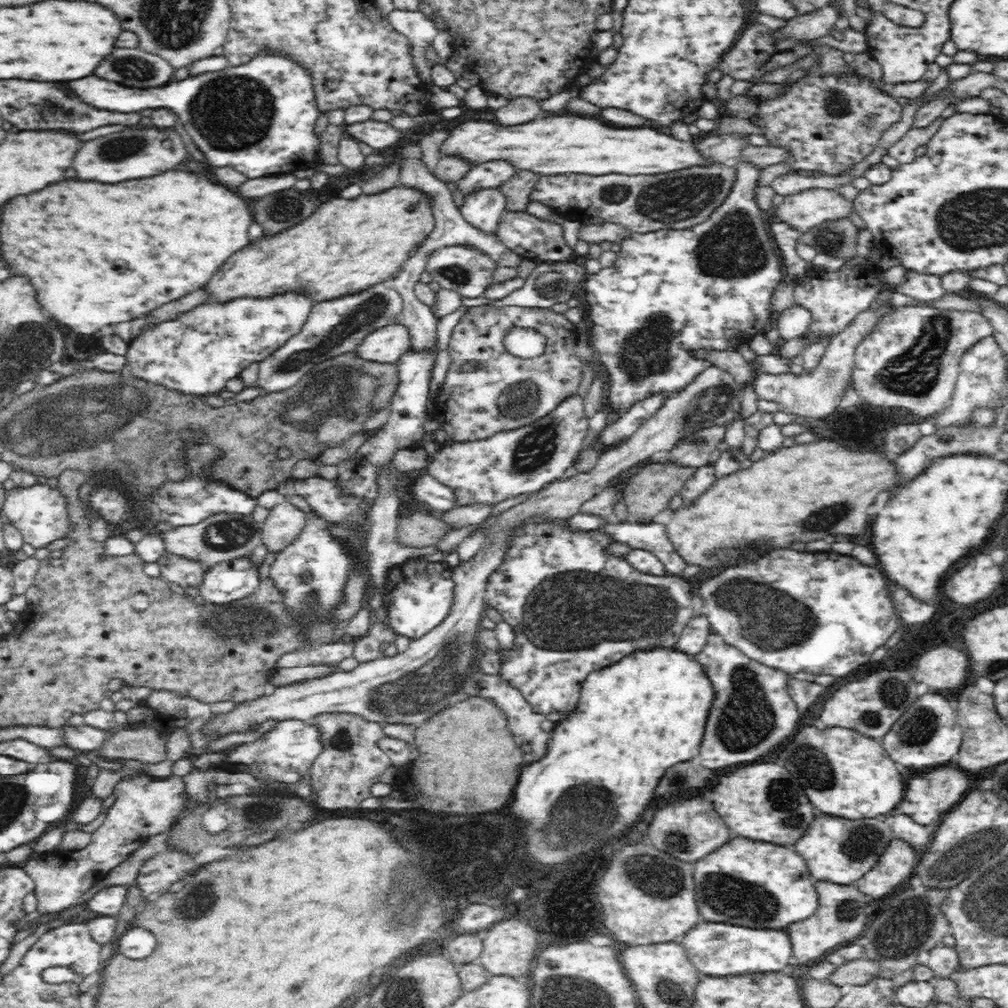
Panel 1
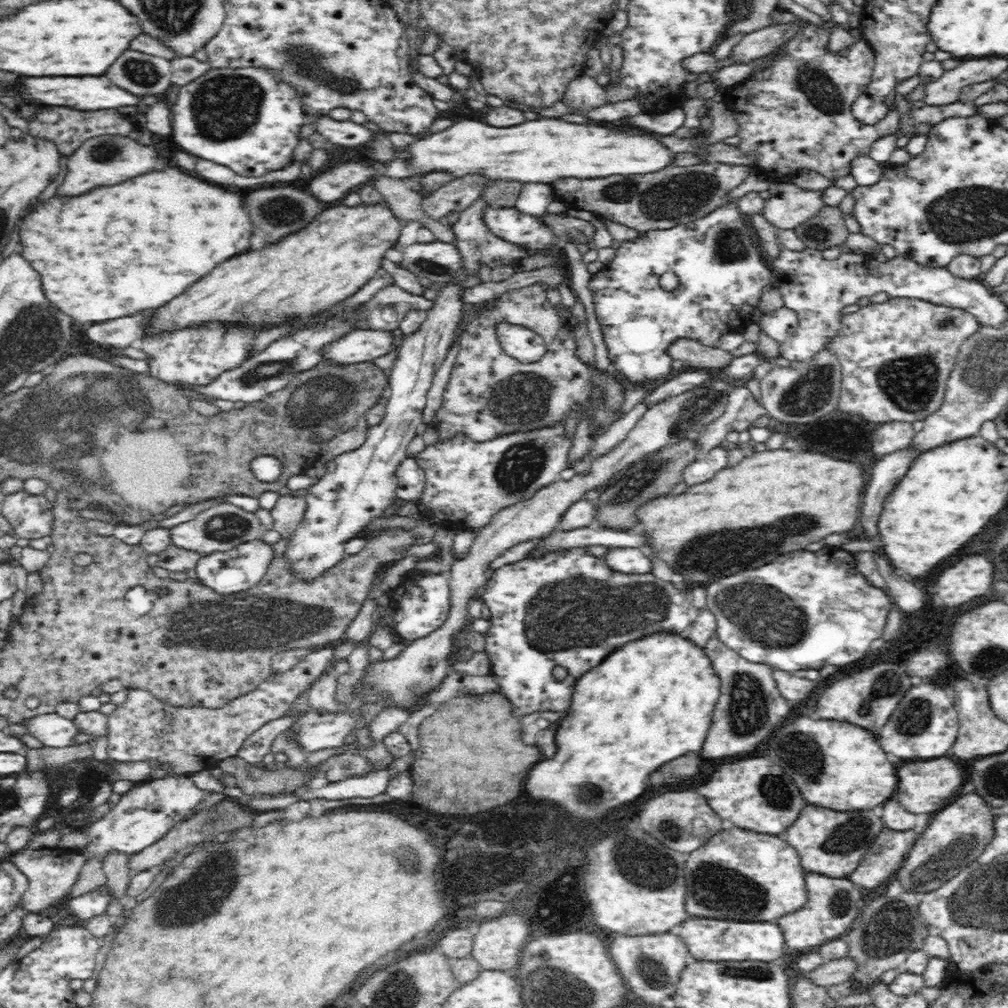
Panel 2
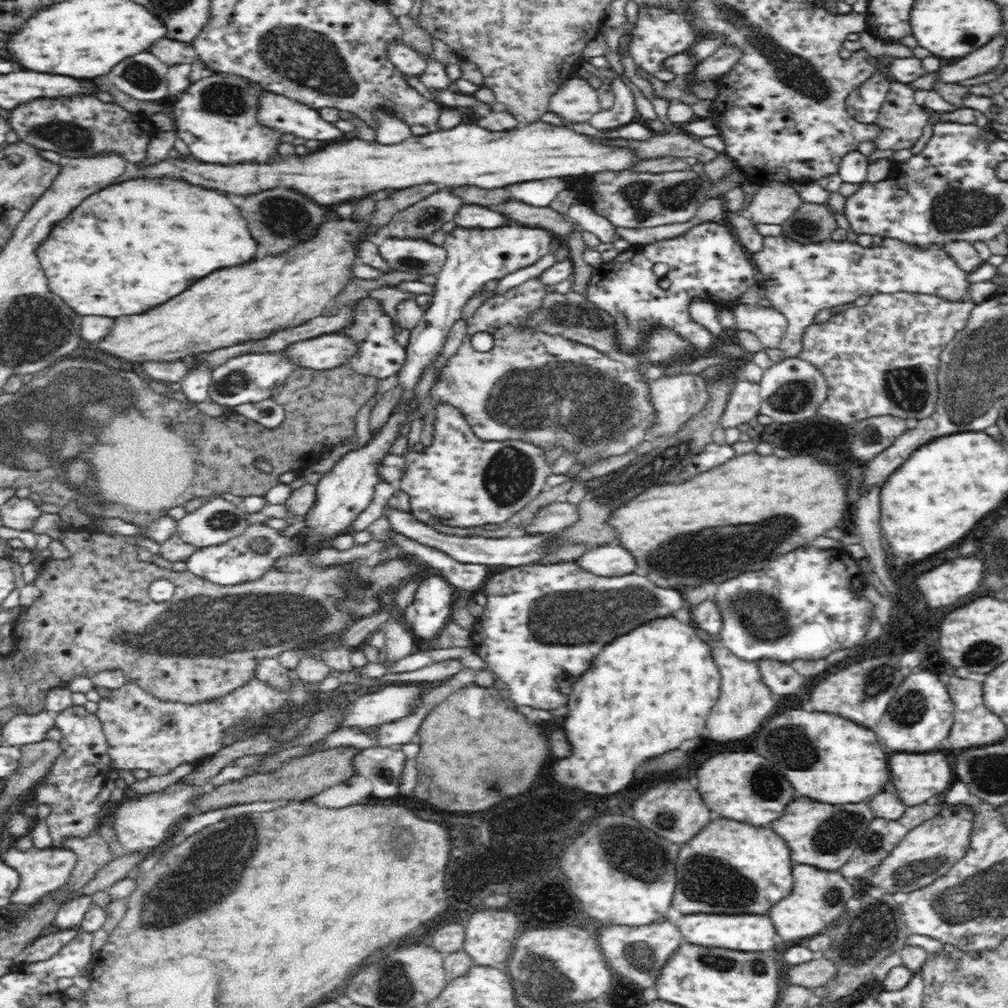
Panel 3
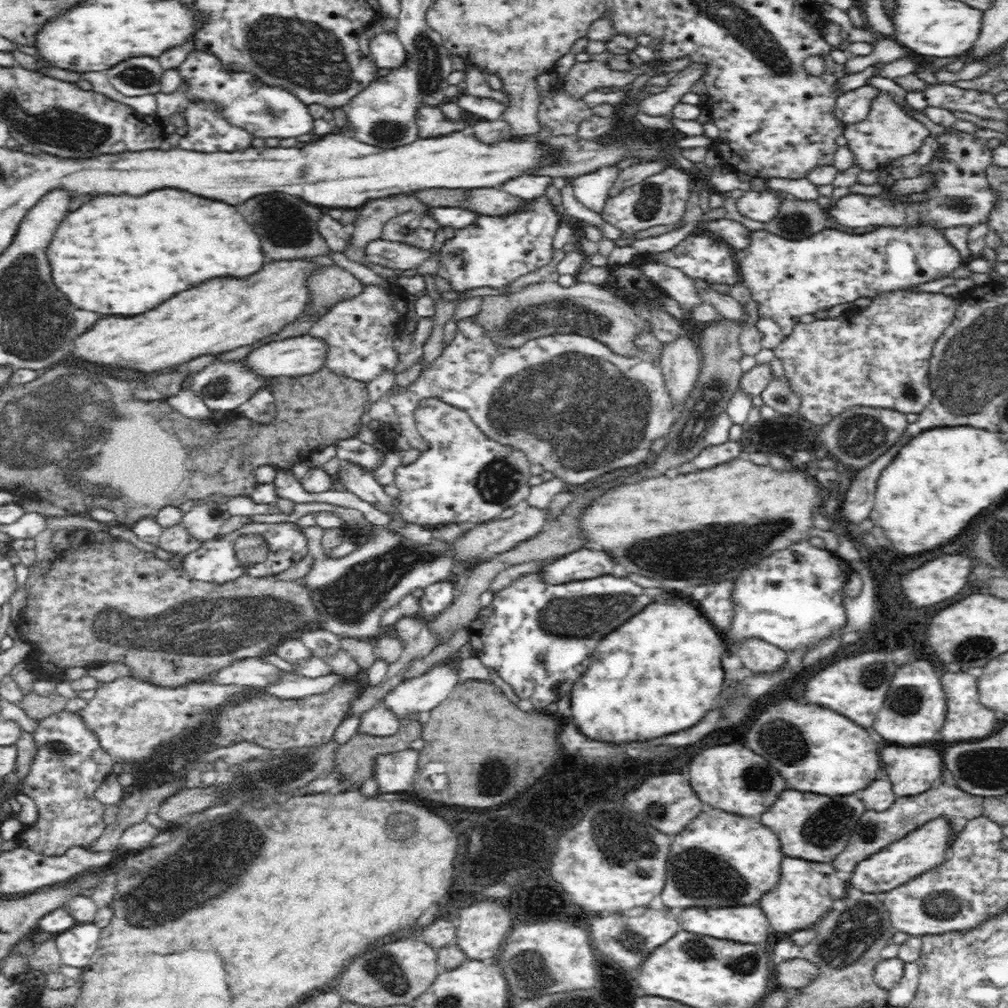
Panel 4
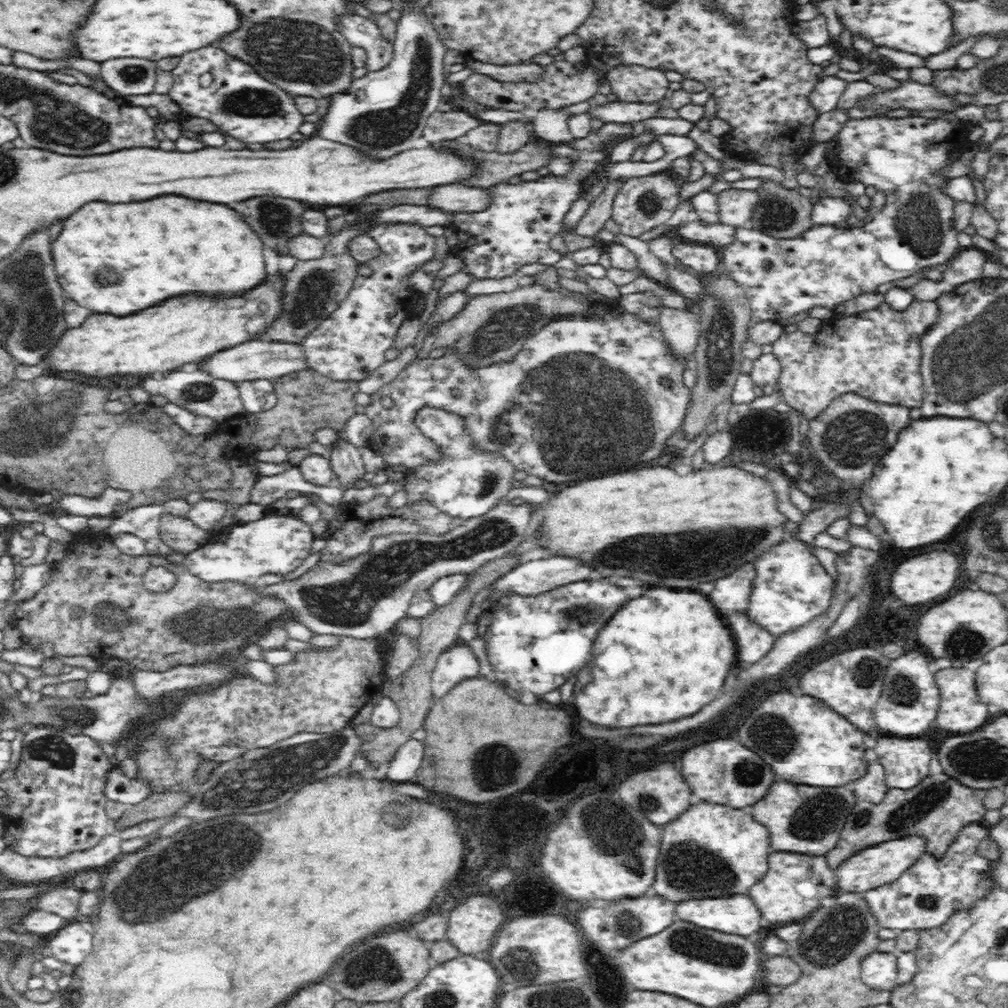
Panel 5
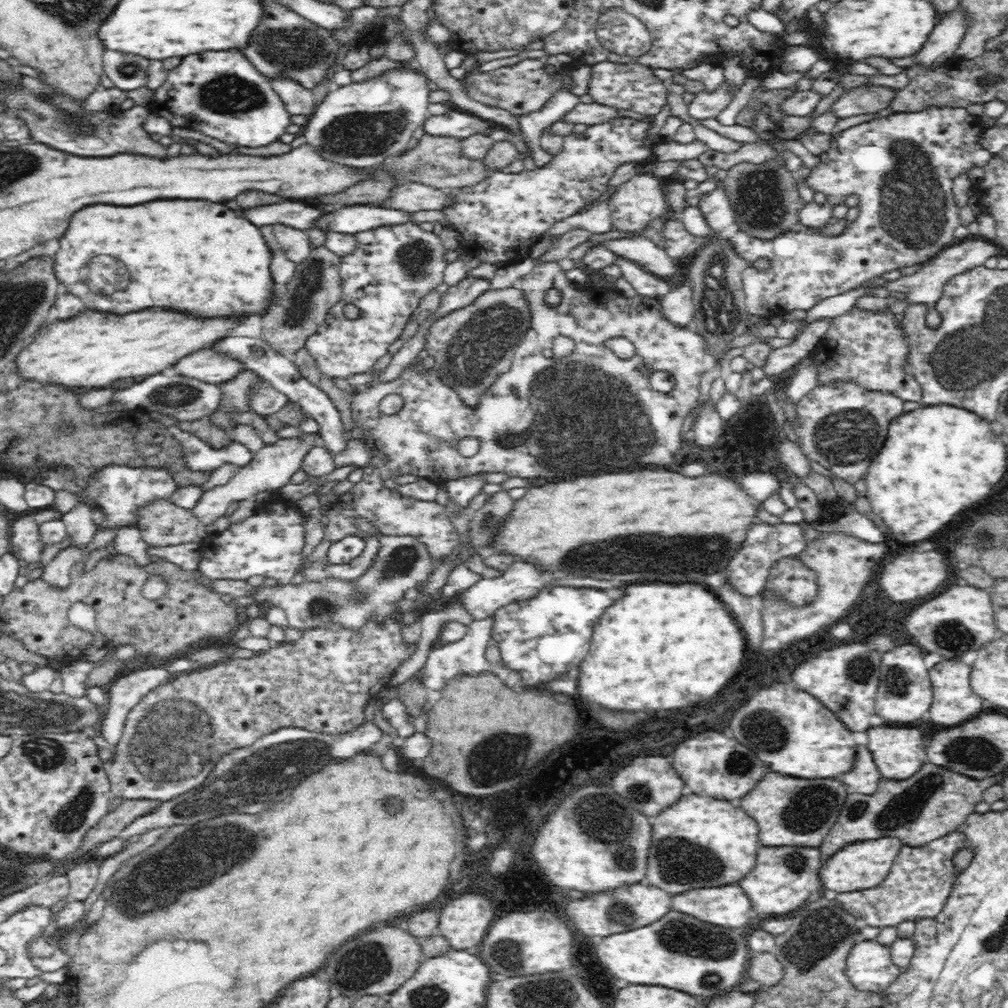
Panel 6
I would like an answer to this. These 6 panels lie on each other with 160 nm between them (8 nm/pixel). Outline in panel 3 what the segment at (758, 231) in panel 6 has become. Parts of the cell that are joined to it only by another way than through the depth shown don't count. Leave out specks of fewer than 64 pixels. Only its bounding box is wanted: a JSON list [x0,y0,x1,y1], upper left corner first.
[781,203,838,245]

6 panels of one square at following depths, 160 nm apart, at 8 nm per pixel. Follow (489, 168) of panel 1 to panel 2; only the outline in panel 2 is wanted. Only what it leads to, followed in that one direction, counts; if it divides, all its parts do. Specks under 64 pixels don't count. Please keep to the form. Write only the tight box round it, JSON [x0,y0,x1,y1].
[423,174,490,220]

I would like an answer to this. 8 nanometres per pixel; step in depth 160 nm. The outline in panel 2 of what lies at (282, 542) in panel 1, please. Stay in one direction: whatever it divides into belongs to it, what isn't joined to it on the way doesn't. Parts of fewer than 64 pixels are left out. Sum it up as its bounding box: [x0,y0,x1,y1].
[271,495,307,540]

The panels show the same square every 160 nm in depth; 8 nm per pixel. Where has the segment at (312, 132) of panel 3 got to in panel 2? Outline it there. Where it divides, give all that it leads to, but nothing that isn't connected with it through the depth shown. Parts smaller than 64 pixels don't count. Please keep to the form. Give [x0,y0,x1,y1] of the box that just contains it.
[318,118,377,146]

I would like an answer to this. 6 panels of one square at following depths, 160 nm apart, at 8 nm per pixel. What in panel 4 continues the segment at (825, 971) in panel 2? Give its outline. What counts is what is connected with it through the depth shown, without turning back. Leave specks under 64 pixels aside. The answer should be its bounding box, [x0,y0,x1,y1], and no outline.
[776,957,820,989]

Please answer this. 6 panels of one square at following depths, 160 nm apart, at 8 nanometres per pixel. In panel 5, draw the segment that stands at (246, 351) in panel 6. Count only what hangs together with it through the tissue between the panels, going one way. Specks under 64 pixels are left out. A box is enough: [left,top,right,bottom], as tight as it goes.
[330,437,366,490]

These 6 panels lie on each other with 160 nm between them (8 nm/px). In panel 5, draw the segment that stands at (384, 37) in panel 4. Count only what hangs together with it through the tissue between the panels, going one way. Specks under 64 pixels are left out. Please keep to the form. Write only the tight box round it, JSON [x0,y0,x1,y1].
[338,14,394,71]

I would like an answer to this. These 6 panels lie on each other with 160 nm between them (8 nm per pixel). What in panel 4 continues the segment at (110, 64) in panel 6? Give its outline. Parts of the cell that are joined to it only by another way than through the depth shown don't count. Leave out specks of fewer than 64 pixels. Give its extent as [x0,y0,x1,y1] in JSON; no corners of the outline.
[106,58,162,96]

